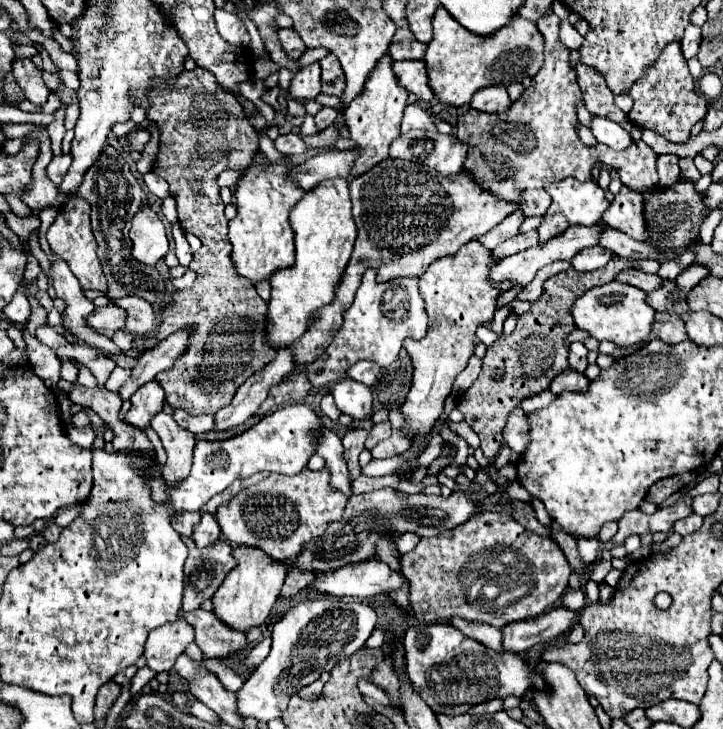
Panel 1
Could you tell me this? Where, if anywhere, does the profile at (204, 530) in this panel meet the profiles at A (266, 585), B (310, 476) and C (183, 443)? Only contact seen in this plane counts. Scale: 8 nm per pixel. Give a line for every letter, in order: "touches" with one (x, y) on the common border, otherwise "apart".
A: apart
B: touches (218, 525)
C: apart

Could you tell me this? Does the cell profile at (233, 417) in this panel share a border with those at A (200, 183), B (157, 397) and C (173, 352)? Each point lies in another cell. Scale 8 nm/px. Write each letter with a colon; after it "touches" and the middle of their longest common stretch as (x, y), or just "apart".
A: touches (245, 381)
B: apart
C: apart

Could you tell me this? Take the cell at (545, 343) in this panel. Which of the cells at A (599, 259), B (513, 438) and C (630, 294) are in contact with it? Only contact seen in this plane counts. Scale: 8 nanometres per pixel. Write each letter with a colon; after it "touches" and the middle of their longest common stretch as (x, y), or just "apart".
A: touches (592, 269)
B: touches (505, 423)
C: touches (583, 294)

